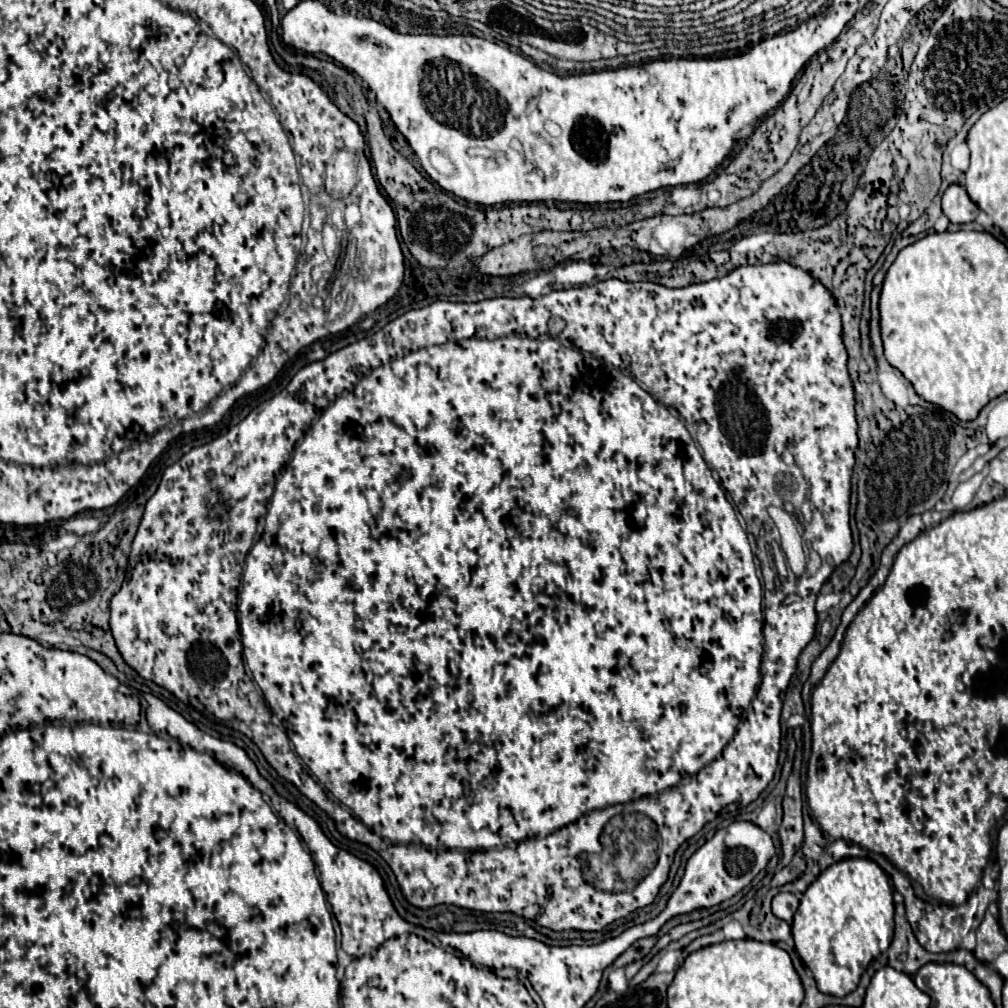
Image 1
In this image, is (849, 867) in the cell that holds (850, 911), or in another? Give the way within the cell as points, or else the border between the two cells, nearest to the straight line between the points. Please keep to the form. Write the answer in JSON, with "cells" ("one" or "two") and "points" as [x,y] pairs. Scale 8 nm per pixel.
{"cells":"one","points":[[849,889]]}

